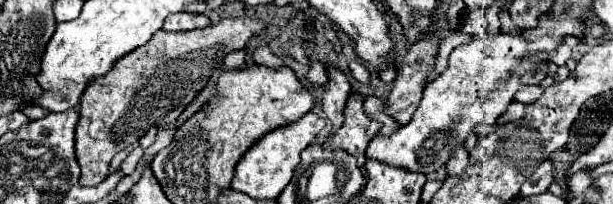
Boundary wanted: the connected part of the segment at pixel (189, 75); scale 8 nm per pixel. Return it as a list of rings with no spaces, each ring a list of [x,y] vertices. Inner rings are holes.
[[[236,17],[236,19],[222,19],[216,25],[194,29],[188,33],[176,33],[176,31],[156,31],[152,39],[146,45],[140,45],[132,53],[126,53],[120,57],[112,69],[102,75],[94,77],[80,99],[80,121],[76,125],[76,157],[82,167],[82,185],[98,185],[110,175],[110,161],[116,153],[126,149],[128,145],[136,143],[150,127],[164,127],[172,125],[182,111],[188,107],[188,103],[206,87],[208,79],[222,69],[222,59],[226,53],[244,49],[250,35],[264,33],[264,25],[260,21],[248,19],[248,17]]]

